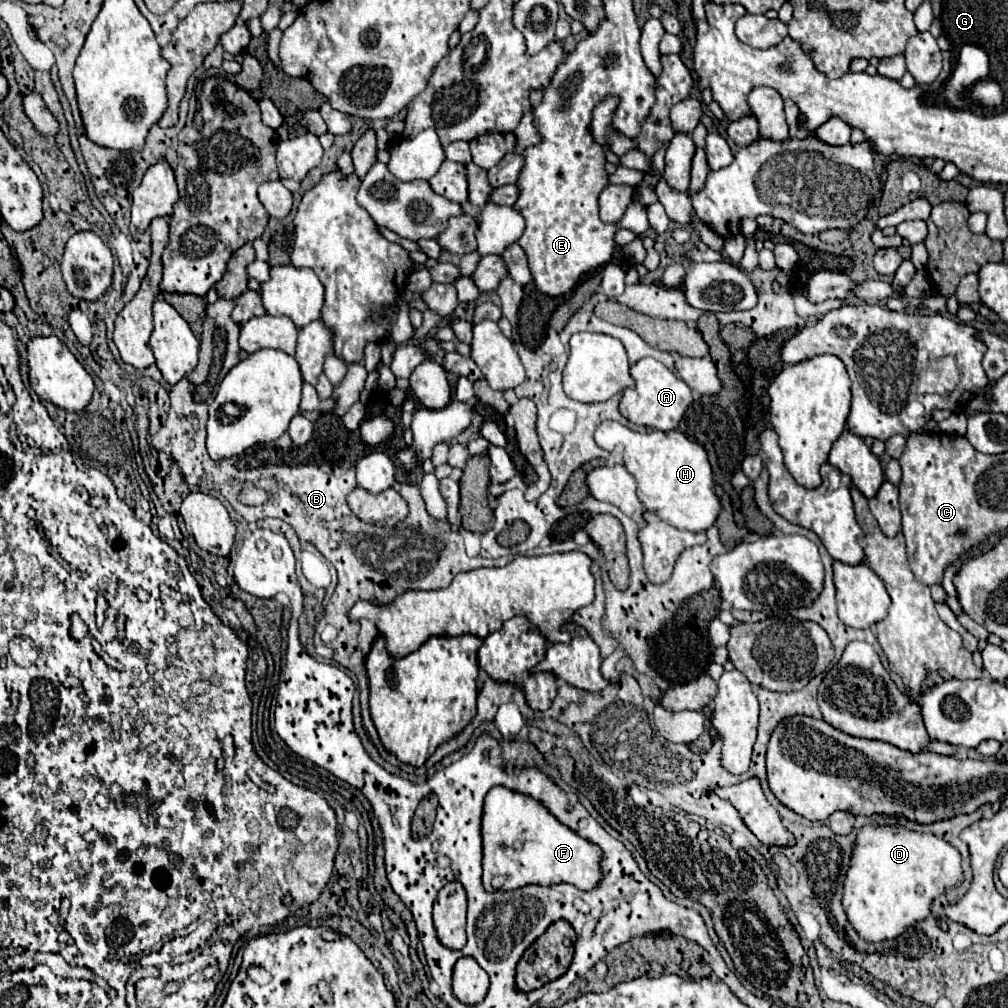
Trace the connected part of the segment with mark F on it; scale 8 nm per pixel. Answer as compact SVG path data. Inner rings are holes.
M493 787L485 795L481 837L485 891L513 891L529 883L571 883L579 889L589 889L601 881L601 851L597 851L593 843L581 839L577 833L561 825L541 803L517 791Z

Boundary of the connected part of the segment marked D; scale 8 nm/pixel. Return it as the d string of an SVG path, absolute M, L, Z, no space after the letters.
M867 825L853 843L841 903L857 935L867 943L881 943L927 919L935 897L961 883L961 853L951 843L933 833L915 833L901 825Z

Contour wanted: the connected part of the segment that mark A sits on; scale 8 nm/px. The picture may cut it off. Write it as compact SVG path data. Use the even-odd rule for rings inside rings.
M645 357L645 359L633 363L631 377L633 377L635 385L627 387L623 391L623 399L619 403L621 415L637 425L645 425L651 429L659 429L659 431L675 429L679 425L683 413L687 411L687 407L693 401L691 387L653 357Z

